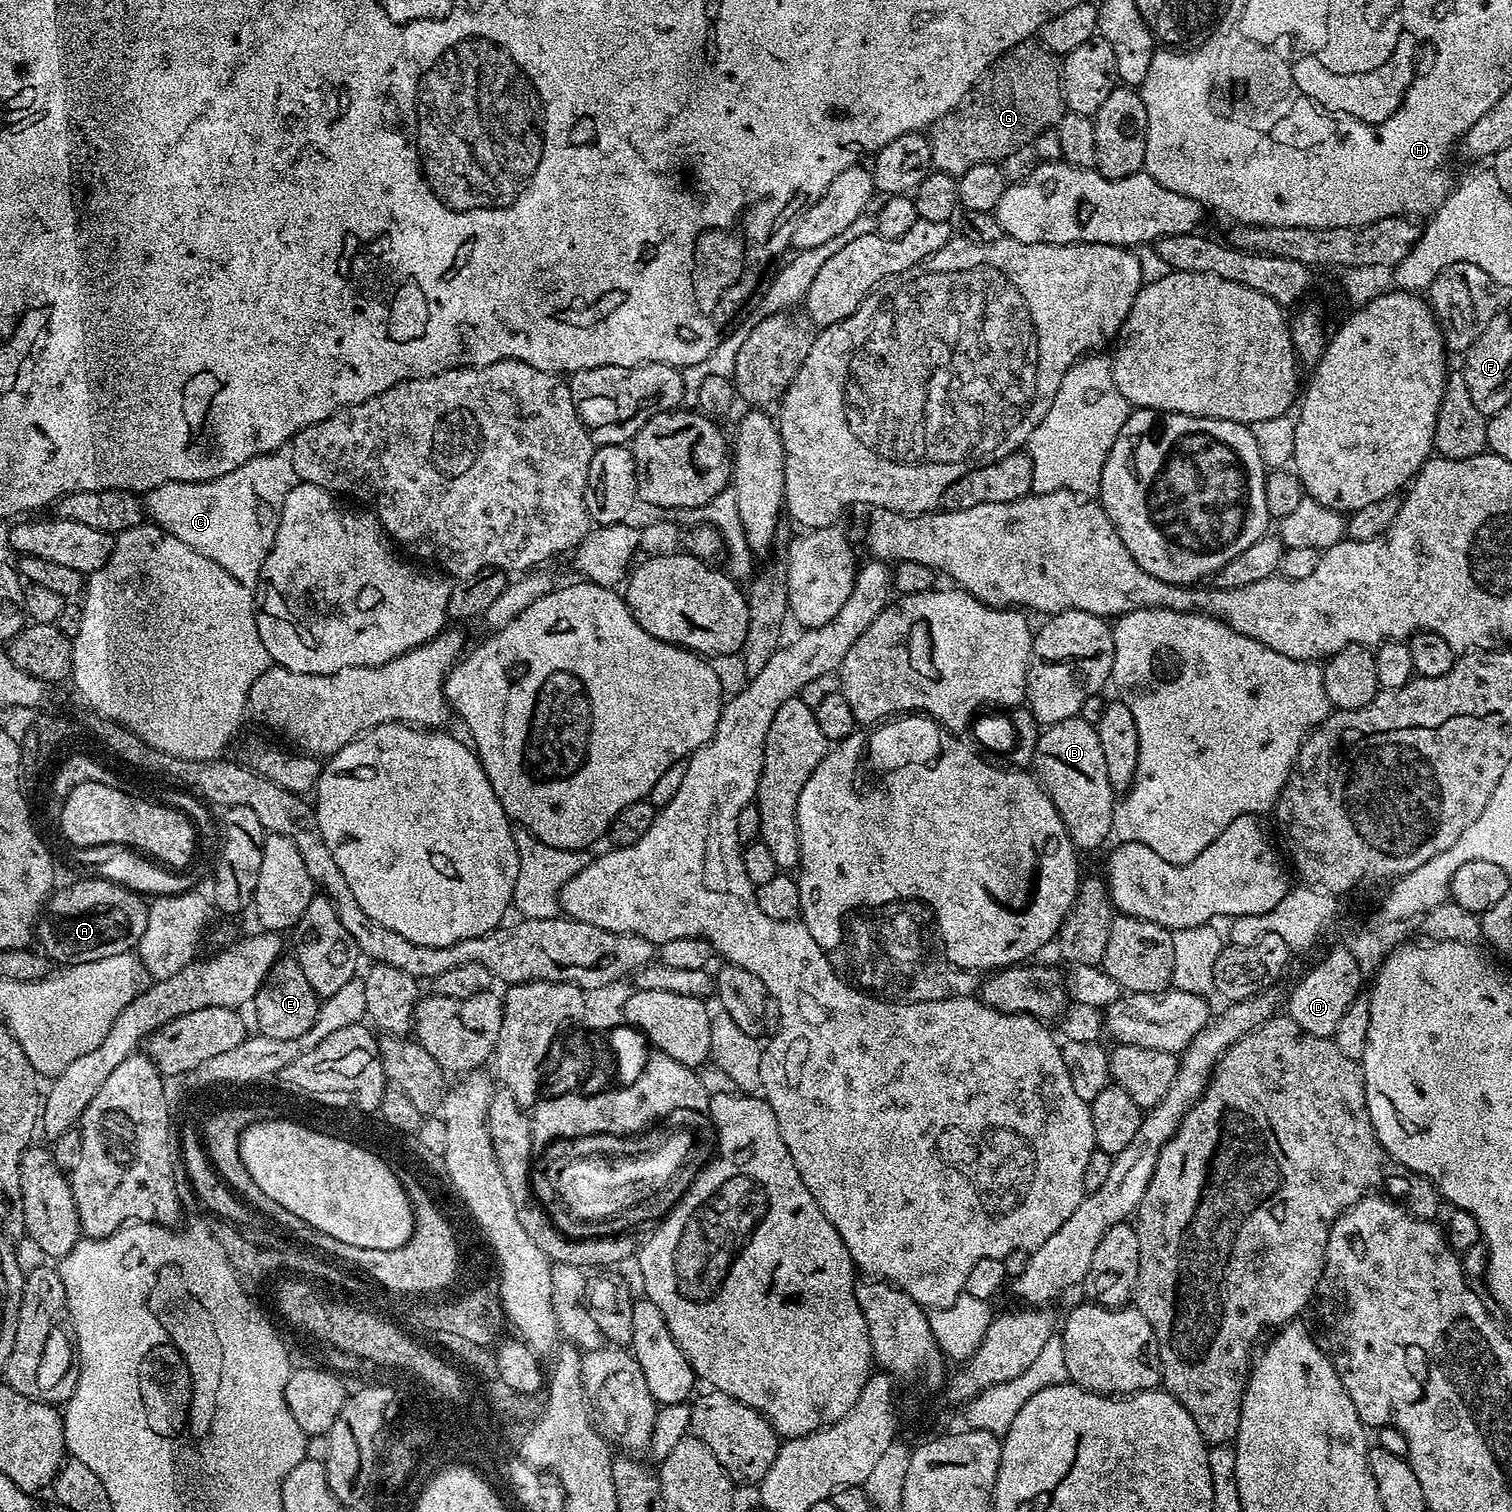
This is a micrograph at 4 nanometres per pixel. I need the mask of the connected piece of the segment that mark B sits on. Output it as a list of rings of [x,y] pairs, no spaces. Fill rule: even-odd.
[[[1071,716],[1057,724],[1047,725],[1038,738],[1031,767],[1064,819],[1066,830],[1077,849],[1102,847],[1104,839],[1114,832],[1112,812],[1117,801],[1106,774],[1106,757],[1102,754],[1102,742],[1098,742],[1096,725],[1086,722],[1081,716]]]

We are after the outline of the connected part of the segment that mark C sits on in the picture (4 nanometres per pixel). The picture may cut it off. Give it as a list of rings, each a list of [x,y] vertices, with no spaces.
[[[281,450],[250,458],[250,462],[238,466],[238,470],[230,470],[230,474],[222,474],[222,478],[201,484],[171,480],[151,488],[143,502],[151,523],[174,534],[178,542],[186,542],[190,550],[198,550],[198,554],[210,558],[210,562],[218,562],[218,566],[238,578],[238,582],[254,586],[274,546],[286,494],[290,494],[297,483],[292,453]]]

